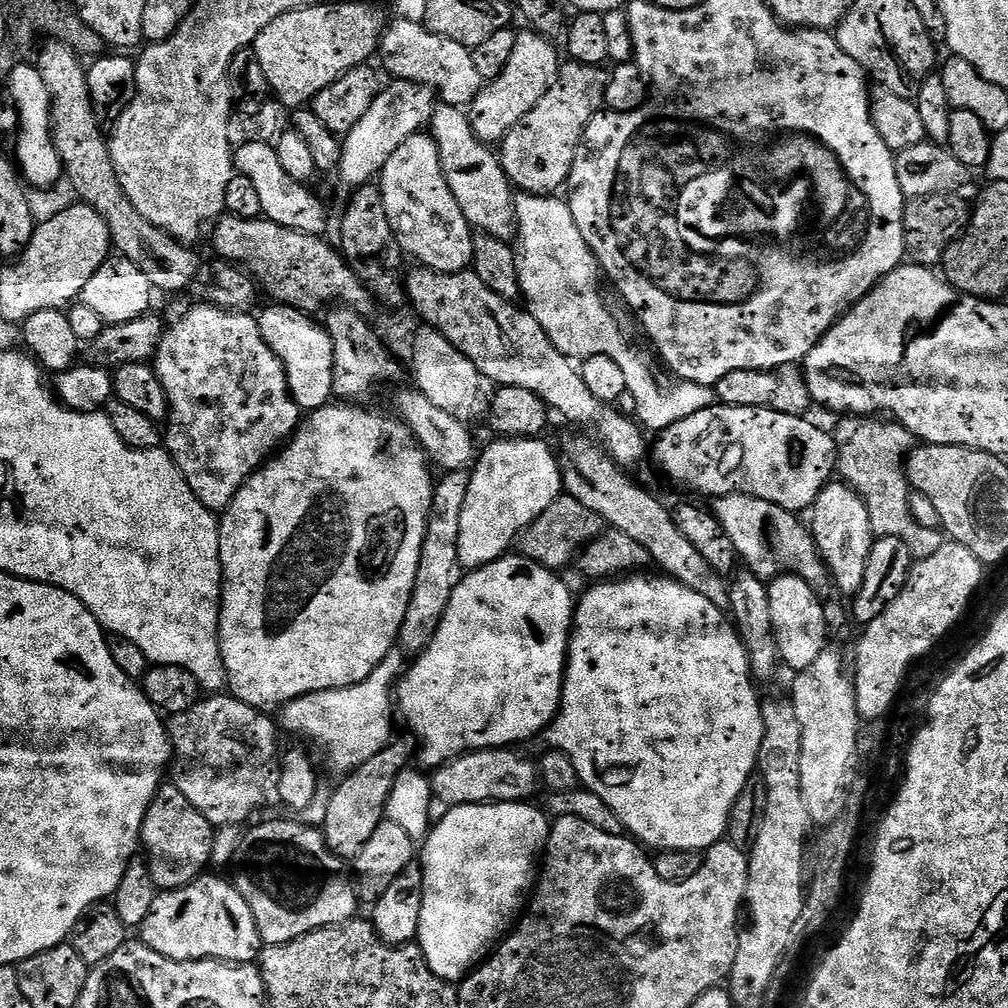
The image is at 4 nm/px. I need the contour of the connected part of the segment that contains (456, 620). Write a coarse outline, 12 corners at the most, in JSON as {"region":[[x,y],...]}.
{"region":[[525,556],[457,579],[398,680],[425,769],[541,735],[574,596]]}

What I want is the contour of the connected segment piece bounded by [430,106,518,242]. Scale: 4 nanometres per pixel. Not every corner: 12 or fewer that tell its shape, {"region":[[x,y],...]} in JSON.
{"region":[[460,106],[430,135],[473,229],[515,241],[516,196],[499,155]]}

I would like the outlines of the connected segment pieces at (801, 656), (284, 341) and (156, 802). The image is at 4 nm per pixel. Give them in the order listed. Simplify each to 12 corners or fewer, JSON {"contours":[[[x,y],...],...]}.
{"contours":[[[795,574],[768,584],[783,667],[829,643],[821,593]],[[273,303],[266,346],[308,414],[334,396],[334,342],[323,323]],[[161,783],[140,831],[160,892],[212,864],[214,825]]]}

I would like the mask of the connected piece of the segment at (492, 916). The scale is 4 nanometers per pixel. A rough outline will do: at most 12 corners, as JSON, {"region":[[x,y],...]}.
{"region":[[458,804],[422,844],[424,961],[463,981],[525,911],[550,820]]}

